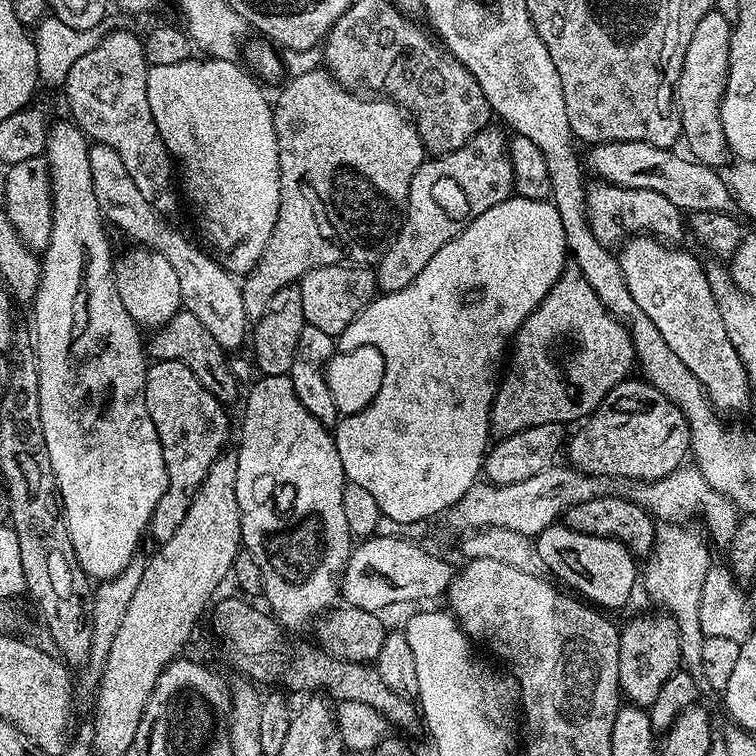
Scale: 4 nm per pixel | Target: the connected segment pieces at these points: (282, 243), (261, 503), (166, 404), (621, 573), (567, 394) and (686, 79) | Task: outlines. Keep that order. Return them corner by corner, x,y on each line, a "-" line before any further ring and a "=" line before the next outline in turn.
318,67
310,70
301,76
293,76
287,81
289,84
285,86
280,92
280,97
274,100
274,107
272,110
272,121
274,122
274,134
278,142
278,166
280,167
280,205
278,206
278,222
274,222
274,230
270,234
270,242
266,242
266,250
262,250
262,258
258,258
256,265
252,267
242,280
242,306
246,306
246,314
249,321
255,322
259,320
260,315
266,310
266,306
270,302
270,298
274,298
274,294
278,294
278,290
282,290
287,284
295,284
299,281
301,276
305,276
310,270
314,270
318,266
330,266
331,264
349,263
357,266
375,266
380,263
380,259
384,256
384,251
388,249
388,245
396,236
396,231
400,228
400,221
404,218
404,210
408,206
408,191
410,190
410,182
414,178
414,174
419,170
421,164
426,159
424,151
424,143
420,140
420,135
416,132
416,125
412,123
411,119
402,111
399,104
392,103
387,98
369,98
364,94
357,94
355,91
349,90
344,85
333,80
332,76
323,68
=
291,375
286,376
260,376
257,384
248,392
248,401
244,404
244,421
240,424
240,448
235,449
238,462
238,482
236,483
236,497
240,511
240,538
243,547
250,554
254,554
254,562
258,562
258,570
262,570
264,583
263,599
268,599
267,607
275,617
280,627
285,630
291,628
304,628
313,623
321,614
333,607
338,600
338,585
348,556
354,547
354,537
350,526
346,526
346,514
342,507
342,490
346,483
342,458
338,458
335,435
330,431
329,425
318,422
302,402
294,394
294,382
=
157,360
147,365
144,373
144,397
146,410
150,410
150,422
158,430
158,442
162,446
162,458
166,462
168,485
154,506
152,521
147,531
157,545
165,544
182,526
186,510
190,510
192,496
198,490
206,470
222,455
228,440
228,416
225,405
220,403
181,360
=
555,527
548,528
534,540
545,569
553,572
551,575
561,585
569,584
564,586
593,605
606,610
622,607
631,598
632,587
638,584
638,560
634,553
621,540
609,536
591,536
571,530
556,531
=
565,267
564,273
554,282
539,306
529,314
526,322
522,322
510,345
510,359
499,381
490,410
491,435
499,438
518,434
518,430
526,430
530,426
568,426
571,420
583,421
600,407
600,403
606,398
606,394
610,394
610,390
614,390
614,386
629,379
631,372
628,371
636,363
632,333
606,310
594,286
590,286
579,268
=
714,10
707,12
702,22
694,26
694,34
690,34
690,46
686,46
682,74
676,83
676,109
680,112
683,143
688,143
687,155
697,164
717,170
723,169
723,164
730,160
726,130
722,128
720,103
728,81
730,34
733,27
733,21
722,18
722,14

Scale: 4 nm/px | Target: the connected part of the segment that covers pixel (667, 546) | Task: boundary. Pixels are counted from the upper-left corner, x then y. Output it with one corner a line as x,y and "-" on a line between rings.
660,522
656,526
656,541
652,551
646,557
646,563
642,568
642,588
648,591
648,596
657,604
657,609
663,610
667,615
674,618
678,626
678,638
680,639
680,658
683,667
692,676
702,677
702,642
704,634
701,627
701,619
698,618
698,610
702,599
702,586
706,579
707,570
710,567
708,560
709,541
706,539
703,531
695,532
692,526
688,524

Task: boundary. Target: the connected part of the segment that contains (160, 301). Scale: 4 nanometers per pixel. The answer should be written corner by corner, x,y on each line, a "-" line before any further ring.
143,246
132,248
122,255
119,253
113,261
119,300
139,327
156,330
181,309
178,274
175,273
174,266
162,257
162,254

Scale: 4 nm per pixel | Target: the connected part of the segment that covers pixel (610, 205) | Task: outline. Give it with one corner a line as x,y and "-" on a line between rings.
607,182
595,183
587,185
584,200
588,203
588,225
590,230
594,230
594,238
598,238
598,242
616,246
629,234
647,234
664,242
680,242
686,236
685,213
674,206
670,198
658,194
658,190
620,188

